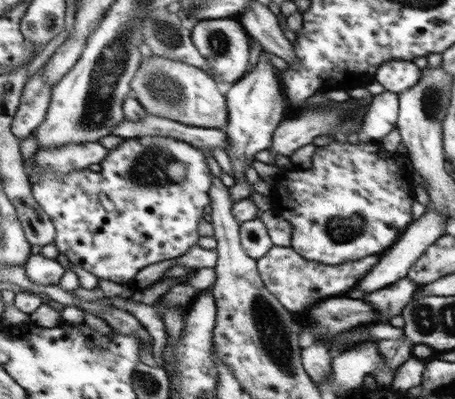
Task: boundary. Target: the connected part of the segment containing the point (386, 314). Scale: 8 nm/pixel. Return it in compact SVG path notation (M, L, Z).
M404 278L387 288L368 294L362 300L369 302L377 310L379 317L375 322L389 324L390 319L400 315L402 309L412 301L418 288L410 279Z

